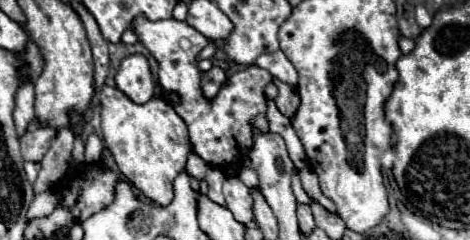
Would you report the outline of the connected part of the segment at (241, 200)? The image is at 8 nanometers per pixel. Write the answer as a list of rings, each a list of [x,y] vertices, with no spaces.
[[[233,176],[223,182],[223,196],[227,200],[227,208],[237,222],[249,224],[253,220],[253,196],[239,178]]]

